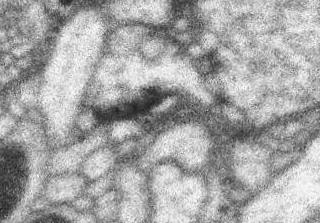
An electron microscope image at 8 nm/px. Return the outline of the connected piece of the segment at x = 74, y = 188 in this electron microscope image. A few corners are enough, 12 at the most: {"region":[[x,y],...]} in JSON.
{"region":[[65,172],[43,188],[49,204],[73,202],[87,180]]}

